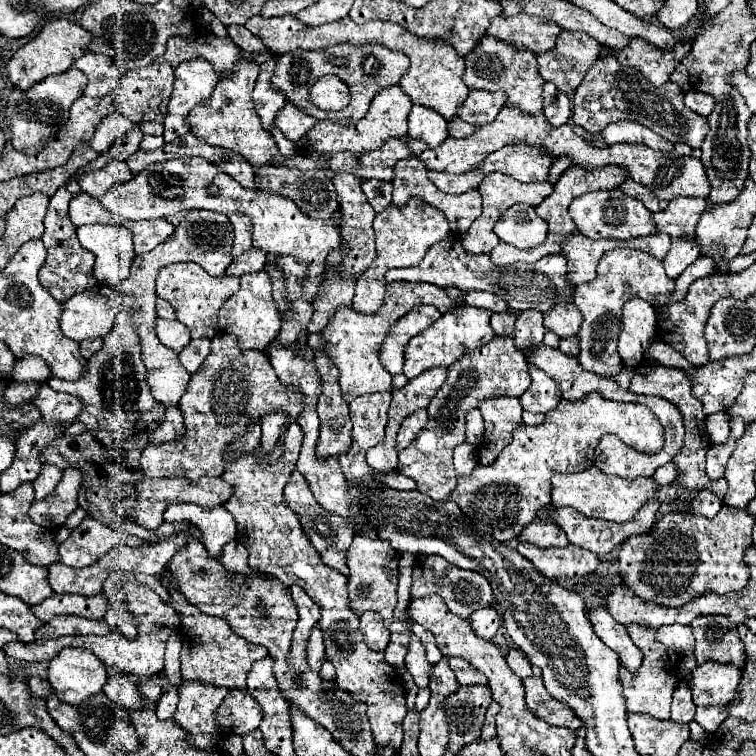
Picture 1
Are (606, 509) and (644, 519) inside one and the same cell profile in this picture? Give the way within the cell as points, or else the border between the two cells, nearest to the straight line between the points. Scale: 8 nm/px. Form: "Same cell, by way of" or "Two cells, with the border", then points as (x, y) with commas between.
Two cells, with the border (552, 508), (571, 507), (578, 511), (578, 513), (586, 515), (586, 517), (623, 523), (633, 519), (634, 515), (650, 500), (658, 500), (662, 505)

